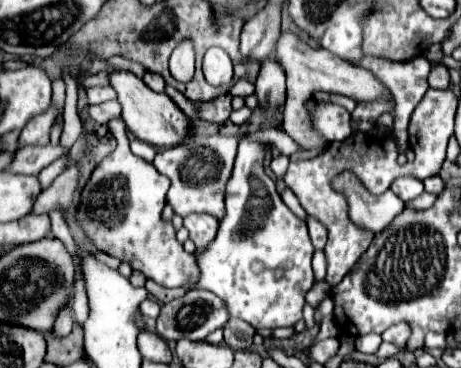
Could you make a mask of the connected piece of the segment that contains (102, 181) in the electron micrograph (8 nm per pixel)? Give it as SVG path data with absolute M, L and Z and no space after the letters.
M111 120L109 132L115 136L117 148L95 166L91 178L81 190L81 202L75 212L77 224L97 250L127 262L133 270L143 272L149 280L165 288L177 288L193 282L197 278L195 258L193 254L185 252L183 244L177 244L173 224L161 216L169 180L159 174L153 164L129 150L127 128L121 120Z

